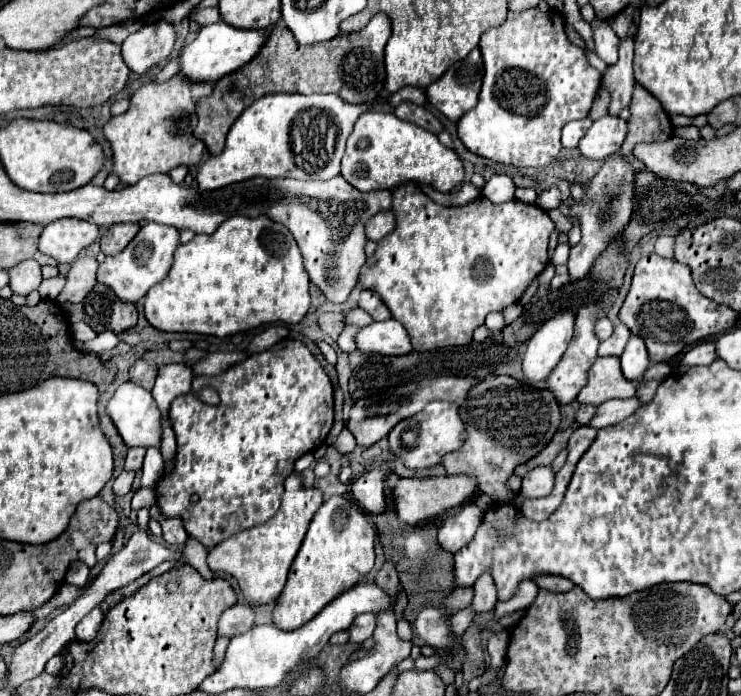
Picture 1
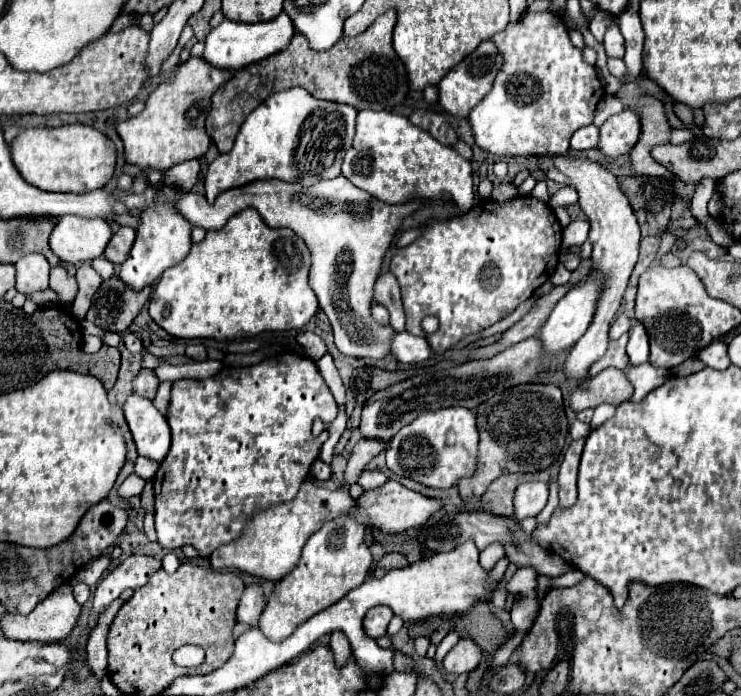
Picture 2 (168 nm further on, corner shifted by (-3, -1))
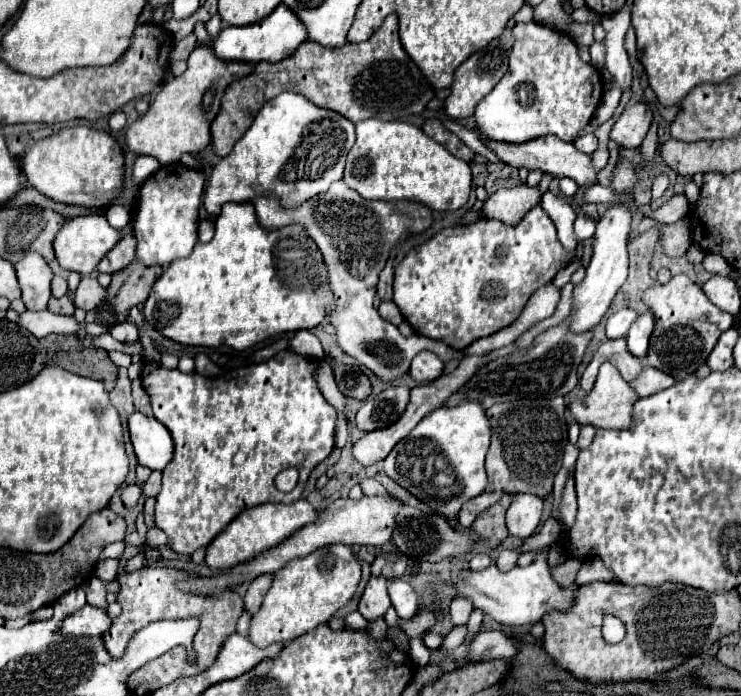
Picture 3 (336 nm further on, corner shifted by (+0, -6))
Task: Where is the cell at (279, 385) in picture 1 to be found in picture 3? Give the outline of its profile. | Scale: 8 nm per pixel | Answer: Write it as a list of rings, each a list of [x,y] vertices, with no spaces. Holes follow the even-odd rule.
[[[105,332],[95,338],[95,346],[141,358],[141,384],[151,398],[153,416],[163,422],[173,436],[175,456],[163,470],[163,488],[157,496],[155,522],[157,528],[171,538],[169,546],[179,554],[193,554],[197,548],[207,546],[235,516],[247,508],[265,502],[287,504],[299,500],[311,470],[335,448],[337,412],[319,392],[315,382],[319,362],[313,358],[283,350],[263,364],[243,368],[243,374],[239,376],[207,378],[197,372],[183,374],[177,368],[169,370],[161,364],[151,364],[139,340],[123,344]],[[287,468],[299,468],[299,480],[291,492],[279,492],[275,488],[275,476]]]

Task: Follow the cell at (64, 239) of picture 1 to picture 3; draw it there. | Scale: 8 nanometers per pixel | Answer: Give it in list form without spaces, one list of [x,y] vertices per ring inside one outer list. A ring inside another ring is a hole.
[[[99,212],[87,214],[87,216],[77,216],[67,220],[67,224],[59,230],[59,234],[55,236],[55,256],[61,264],[63,270],[71,270],[71,272],[79,272],[81,276],[95,272],[97,264],[103,260],[103,256],[121,240],[119,230],[111,228],[107,218]]]

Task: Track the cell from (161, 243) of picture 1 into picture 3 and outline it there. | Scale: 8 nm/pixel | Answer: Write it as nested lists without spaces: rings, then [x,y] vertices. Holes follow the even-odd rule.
[[[181,162],[161,166],[139,190],[135,208],[133,232],[137,238],[137,260],[147,266],[169,266],[177,258],[185,258],[197,244],[199,206],[205,188],[205,176],[199,170],[191,170]]]

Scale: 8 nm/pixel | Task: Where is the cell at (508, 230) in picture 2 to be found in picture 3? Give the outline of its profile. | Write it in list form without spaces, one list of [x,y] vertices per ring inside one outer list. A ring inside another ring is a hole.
[[[541,204],[533,206],[515,228],[499,220],[479,218],[473,224],[445,228],[429,242],[411,250],[395,270],[393,302],[399,306],[403,318],[411,324],[415,334],[441,340],[455,350],[463,350],[477,338],[491,336],[497,330],[511,326],[519,318],[529,296],[537,288],[549,284],[573,258],[575,256],[561,246],[555,224]]]

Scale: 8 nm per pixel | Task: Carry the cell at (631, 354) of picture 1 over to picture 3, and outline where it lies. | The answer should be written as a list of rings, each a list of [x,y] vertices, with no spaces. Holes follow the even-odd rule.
[[[651,310],[637,316],[637,320],[631,324],[631,328],[627,332],[627,346],[635,356],[643,356],[643,358],[647,356],[647,344],[649,344],[653,326],[655,326],[655,318],[653,318]]]

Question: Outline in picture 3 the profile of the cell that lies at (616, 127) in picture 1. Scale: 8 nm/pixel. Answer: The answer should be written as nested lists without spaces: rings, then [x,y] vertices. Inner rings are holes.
[[[637,102],[623,110],[611,130],[611,140],[621,148],[639,148],[653,120],[653,112],[645,102]]]

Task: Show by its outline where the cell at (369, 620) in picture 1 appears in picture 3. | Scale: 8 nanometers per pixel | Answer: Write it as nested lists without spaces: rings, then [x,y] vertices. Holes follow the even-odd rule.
[[[371,576],[367,586],[365,586],[365,592],[359,600],[359,612],[369,622],[373,622],[379,616],[385,616],[387,608],[391,606],[389,594],[387,594],[387,584],[389,582],[385,576]]]

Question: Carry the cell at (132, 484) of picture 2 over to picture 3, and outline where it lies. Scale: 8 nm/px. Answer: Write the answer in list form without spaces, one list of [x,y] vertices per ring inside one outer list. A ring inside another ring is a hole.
[[[153,472],[153,474],[149,476],[149,480],[145,482],[145,486],[143,486],[143,492],[145,492],[145,496],[157,498],[159,490],[161,490],[161,472]]]

